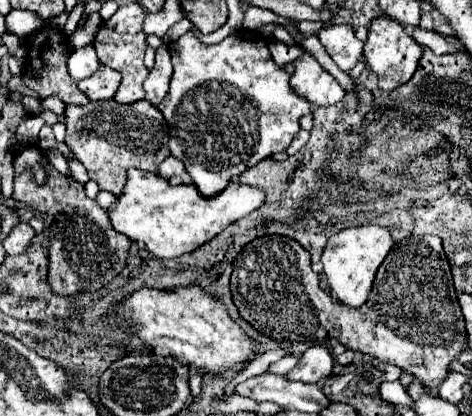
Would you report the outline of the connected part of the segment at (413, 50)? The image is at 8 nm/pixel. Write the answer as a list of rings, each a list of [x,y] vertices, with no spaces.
[[[379,16],[371,22],[369,38],[365,42],[365,62],[379,76],[381,90],[391,92],[397,86],[405,84],[413,76],[413,70],[417,68],[421,52],[423,52],[423,48],[417,42],[413,42],[413,38],[409,34],[405,34],[403,26],[399,26],[397,20],[389,20],[387,16]]]

